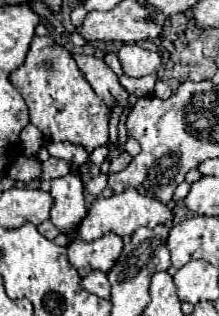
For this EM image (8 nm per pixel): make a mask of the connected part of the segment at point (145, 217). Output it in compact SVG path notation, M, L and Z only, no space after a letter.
M127 188L123 194L113 194L111 198L97 198L91 206L91 210L87 212L87 218L81 222L79 230L75 234L71 234L69 238L81 238L85 242L97 240L107 232L115 232L117 236L133 236L133 232L141 226L147 228L155 228L159 224L169 224L175 218L175 212L163 204L159 198L155 196L141 196L135 188Z

